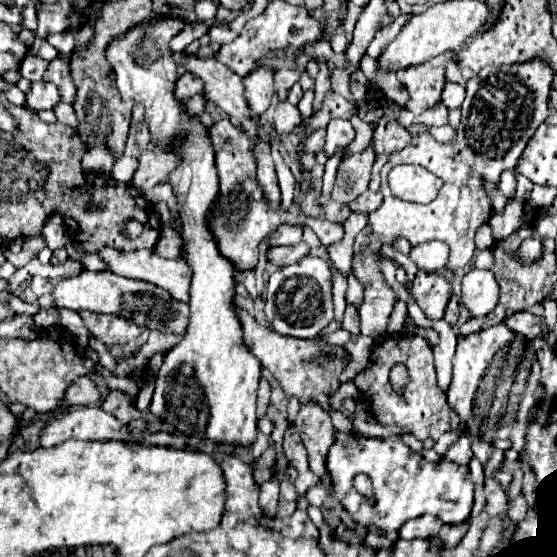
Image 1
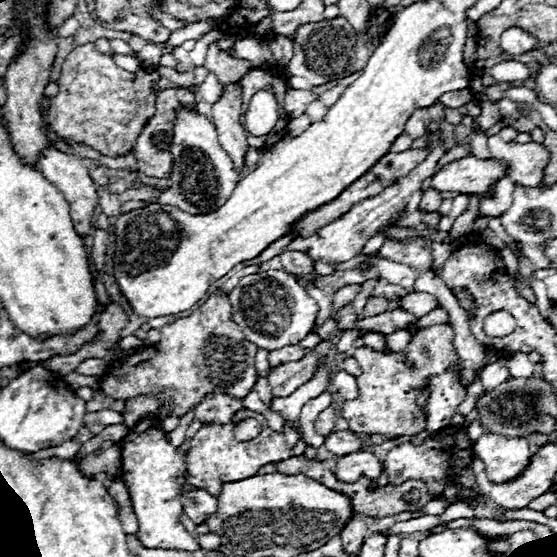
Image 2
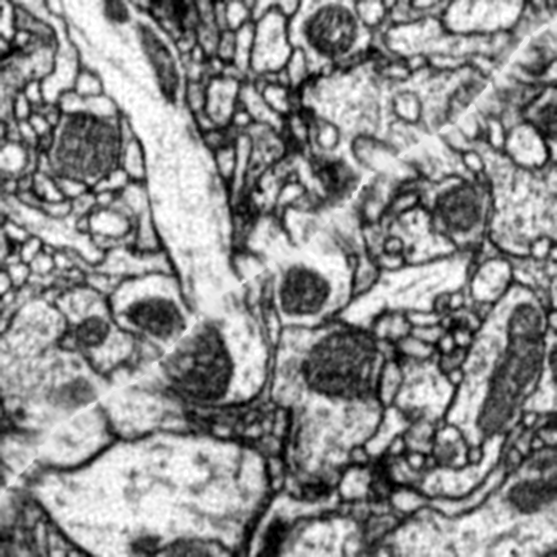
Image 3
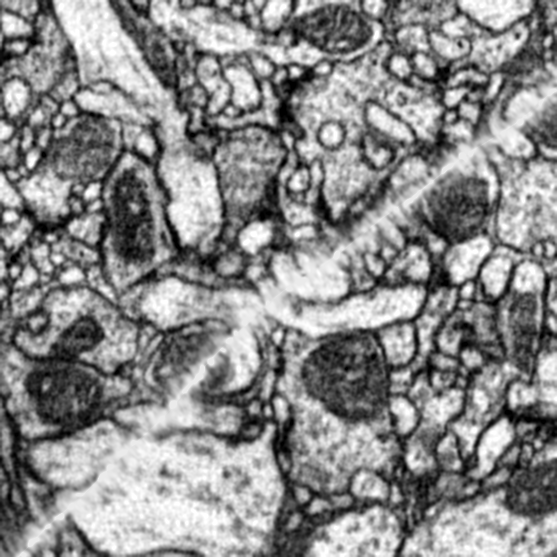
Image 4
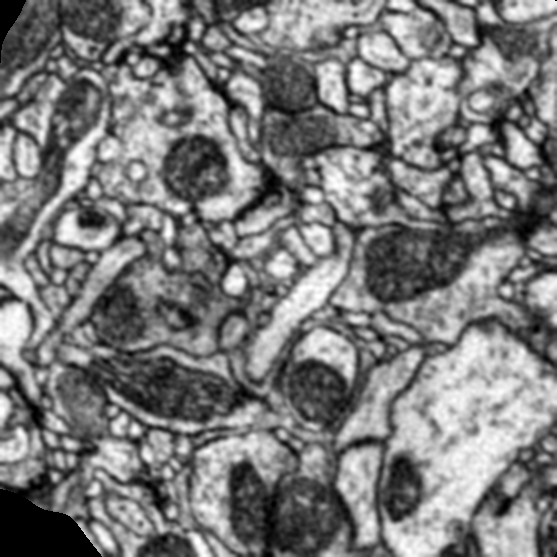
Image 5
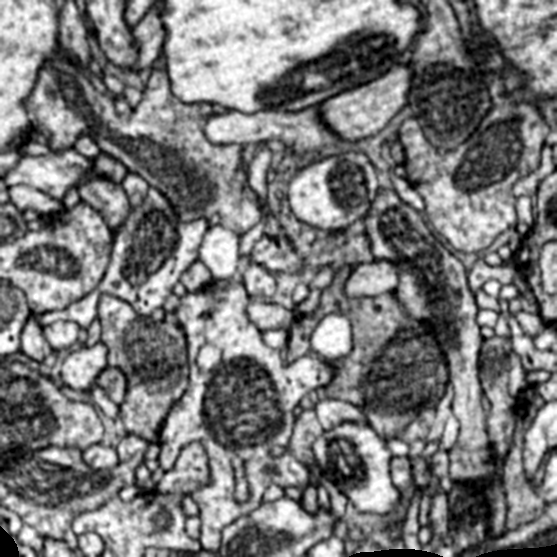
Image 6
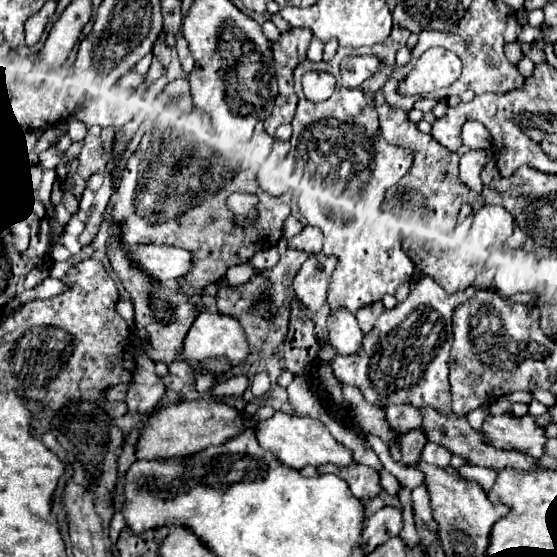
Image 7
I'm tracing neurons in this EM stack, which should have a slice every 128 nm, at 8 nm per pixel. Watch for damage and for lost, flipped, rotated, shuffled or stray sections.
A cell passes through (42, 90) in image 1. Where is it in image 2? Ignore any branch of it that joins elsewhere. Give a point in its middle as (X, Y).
(351, 3)

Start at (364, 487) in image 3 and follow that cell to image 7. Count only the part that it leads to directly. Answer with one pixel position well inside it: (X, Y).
(422, 504)

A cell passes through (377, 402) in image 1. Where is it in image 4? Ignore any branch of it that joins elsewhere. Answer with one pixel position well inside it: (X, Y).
(436, 411)

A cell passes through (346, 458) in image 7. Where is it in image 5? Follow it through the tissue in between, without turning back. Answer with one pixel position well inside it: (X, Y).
(370, 418)

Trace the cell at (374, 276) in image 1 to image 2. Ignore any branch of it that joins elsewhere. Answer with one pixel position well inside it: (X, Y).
(284, 379)

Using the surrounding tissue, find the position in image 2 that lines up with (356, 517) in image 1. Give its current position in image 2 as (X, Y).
(97, 452)

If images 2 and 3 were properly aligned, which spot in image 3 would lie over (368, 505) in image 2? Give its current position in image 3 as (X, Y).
(528, 290)

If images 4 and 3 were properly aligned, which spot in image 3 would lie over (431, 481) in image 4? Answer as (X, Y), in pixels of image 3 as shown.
(432, 480)

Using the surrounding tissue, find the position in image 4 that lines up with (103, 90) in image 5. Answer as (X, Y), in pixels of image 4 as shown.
(374, 47)

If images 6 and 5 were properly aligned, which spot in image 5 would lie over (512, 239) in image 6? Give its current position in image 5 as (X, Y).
(170, 489)

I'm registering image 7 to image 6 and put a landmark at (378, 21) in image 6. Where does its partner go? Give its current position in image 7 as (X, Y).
(132, 510)

